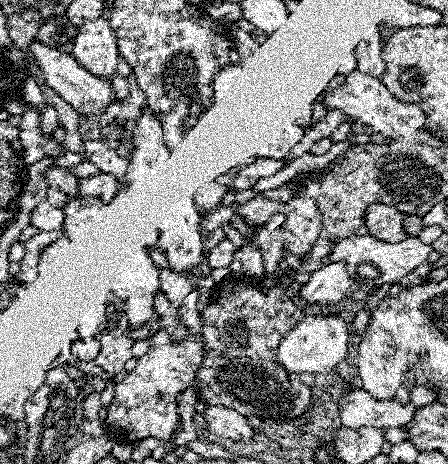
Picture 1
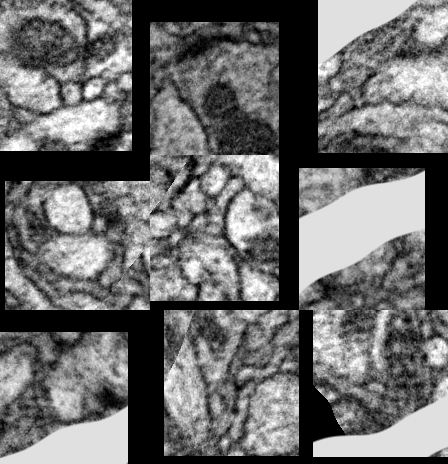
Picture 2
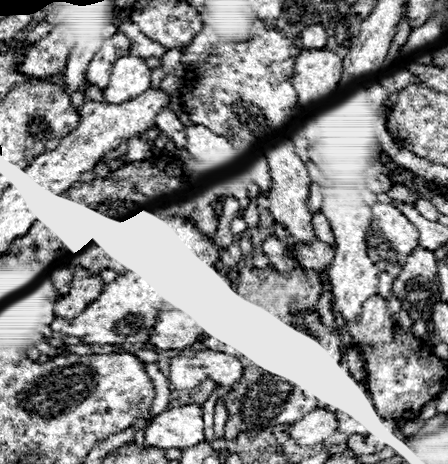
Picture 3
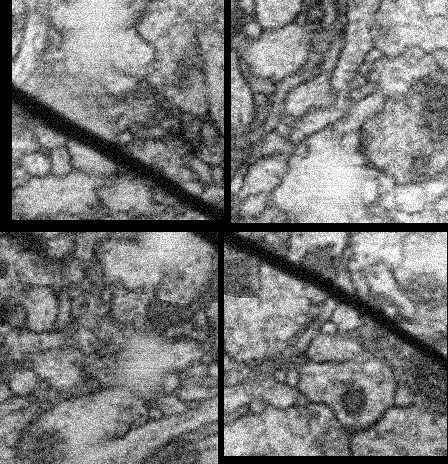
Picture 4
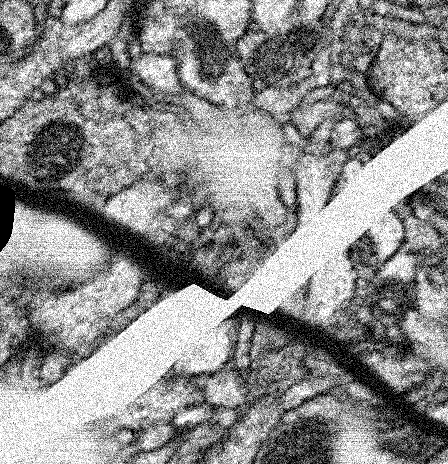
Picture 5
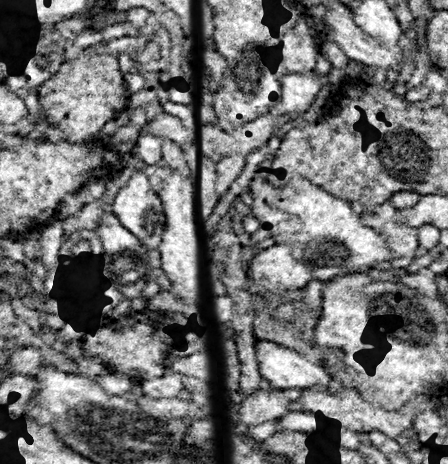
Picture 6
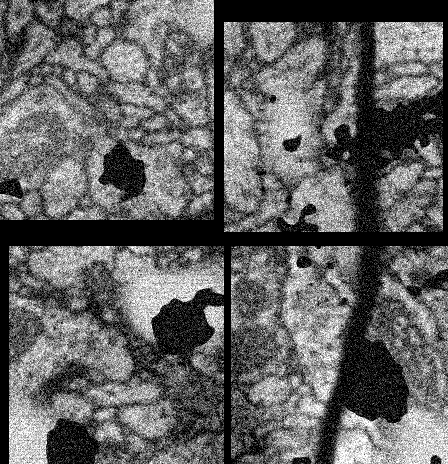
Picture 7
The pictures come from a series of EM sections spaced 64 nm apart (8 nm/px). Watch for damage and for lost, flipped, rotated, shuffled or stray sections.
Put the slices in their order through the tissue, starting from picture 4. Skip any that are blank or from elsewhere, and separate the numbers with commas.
4, 2, 7, 1, 3, 5, 6

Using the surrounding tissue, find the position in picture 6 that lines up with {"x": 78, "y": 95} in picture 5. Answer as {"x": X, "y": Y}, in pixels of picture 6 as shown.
{"x": 381, "y": 105}

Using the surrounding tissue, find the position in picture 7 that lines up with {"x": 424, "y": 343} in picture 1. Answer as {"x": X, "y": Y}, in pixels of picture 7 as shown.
{"x": 58, "y": 348}

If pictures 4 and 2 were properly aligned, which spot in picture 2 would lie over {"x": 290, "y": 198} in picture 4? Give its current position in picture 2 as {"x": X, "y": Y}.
{"x": 269, "y": 173}

